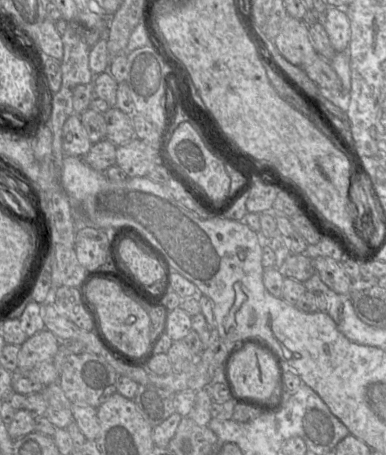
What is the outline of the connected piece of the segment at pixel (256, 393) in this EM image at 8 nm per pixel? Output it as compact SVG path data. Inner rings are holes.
M247 345L230 361L228 376L240 396L273 405L282 389L282 372L277 361L262 348Z

